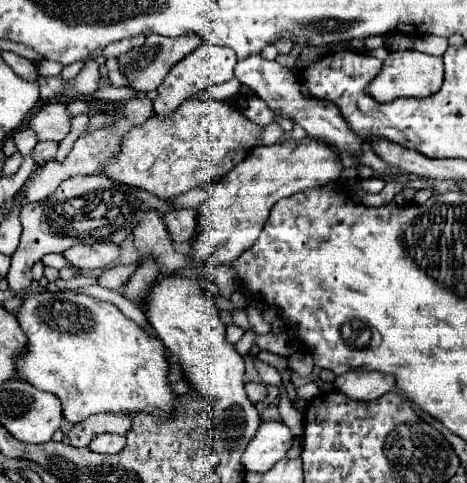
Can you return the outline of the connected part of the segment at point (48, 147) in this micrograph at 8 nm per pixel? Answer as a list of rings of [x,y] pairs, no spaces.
[[[39,142],[39,144],[35,146],[35,150],[33,150],[33,160],[35,160],[35,164],[41,164],[41,162],[47,162],[47,160],[55,158],[57,146],[59,146],[57,142]]]

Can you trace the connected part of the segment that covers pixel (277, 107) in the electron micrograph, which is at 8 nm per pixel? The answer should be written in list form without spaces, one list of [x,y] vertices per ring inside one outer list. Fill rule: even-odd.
[[[255,54],[255,56],[249,56],[243,62],[237,62],[235,76],[239,78],[241,84],[249,86],[259,98],[263,98],[275,114],[285,116],[285,118],[301,124],[307,130],[309,136],[325,138],[327,142],[331,142],[337,148],[349,148],[349,152],[353,152],[353,158],[355,158],[353,168],[359,166],[357,164],[357,152],[361,152],[363,140],[353,130],[349,130],[349,126],[345,126],[345,120],[343,120],[343,116],[341,116],[341,112],[335,104],[325,104],[325,102],[315,100],[315,98],[311,98],[311,100],[305,98],[299,92],[297,76],[289,68],[283,68],[277,62],[267,62],[267,60],[261,58],[261,54]]]

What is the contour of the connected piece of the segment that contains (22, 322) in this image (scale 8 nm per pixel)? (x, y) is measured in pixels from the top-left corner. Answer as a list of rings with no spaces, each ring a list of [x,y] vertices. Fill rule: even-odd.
[[[43,290],[43,292],[35,292],[35,294],[27,296],[23,300],[23,304],[19,306],[15,318],[17,318],[21,330],[27,336],[27,346],[23,348],[23,352],[21,352],[21,356],[17,358],[17,364],[15,364],[17,376],[21,380],[29,382],[31,386],[39,388],[39,390],[55,394],[63,402],[63,416],[65,416],[65,420],[77,424],[77,422],[81,422],[87,416],[97,414],[97,412],[133,412],[133,414],[135,412],[151,412],[151,414],[159,414],[161,416],[163,412],[173,410],[175,394],[169,390],[169,384],[167,384],[167,356],[165,356],[163,344],[157,338],[153,338],[147,332],[143,332],[133,320],[125,318],[121,314],[121,310],[117,306],[113,306],[111,302],[101,302],[101,300],[95,300],[95,298],[87,296],[87,294],[77,294],[77,292],[49,292],[49,290]]]

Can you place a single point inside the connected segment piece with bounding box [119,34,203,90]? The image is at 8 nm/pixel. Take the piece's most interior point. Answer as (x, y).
(145, 67)

